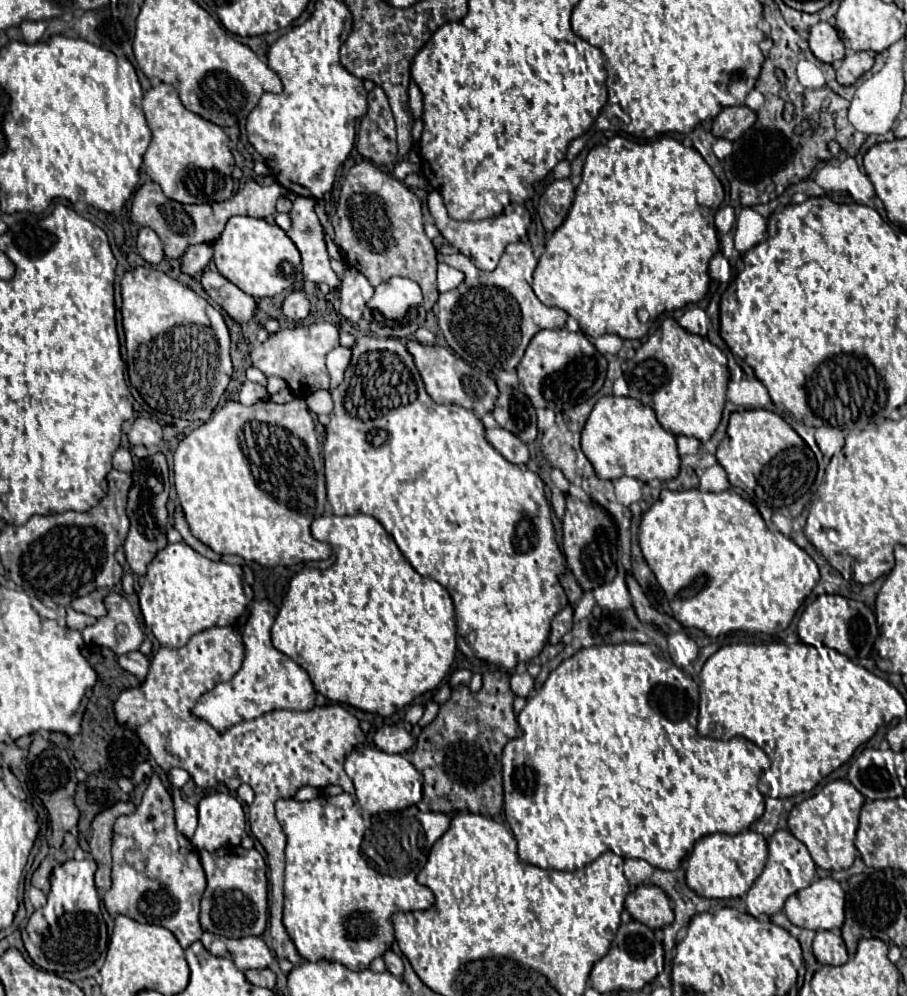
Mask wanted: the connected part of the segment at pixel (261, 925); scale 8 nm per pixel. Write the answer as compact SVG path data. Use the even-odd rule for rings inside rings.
M233 848L207 852L199 850L207 874L207 890L201 900L201 926L207 932L243 938L261 936L267 926L267 866L263 856L251 848Z

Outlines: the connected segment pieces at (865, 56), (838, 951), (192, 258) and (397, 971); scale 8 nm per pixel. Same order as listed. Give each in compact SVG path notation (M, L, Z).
M845 48L845 58L837 70L837 82L841 86L851 86L855 84L865 72L871 70L874 65L874 56L869 54L871 50L855 52L850 48Z
M819 930L813 940L813 954L819 964L845 964L847 962L847 950L843 944L843 938L837 932L831 930Z
M209 244L189 246L189 250L181 258L181 270L189 276L199 276L211 262L211 258L213 258L213 248Z
M387 950L387 952L383 954L383 960L385 960L387 970L389 970L393 976L397 976L397 978L403 976L403 960L401 960L393 950Z

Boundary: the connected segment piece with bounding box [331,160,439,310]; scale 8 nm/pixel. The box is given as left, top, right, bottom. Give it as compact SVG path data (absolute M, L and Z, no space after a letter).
M363 160L345 176L337 206L339 214L335 212L331 224L335 230L335 244L343 250L347 262L363 272L373 286L391 276L413 278L423 290L425 308L431 310L439 298L435 276L437 256L433 242L423 232L419 198L403 182Z

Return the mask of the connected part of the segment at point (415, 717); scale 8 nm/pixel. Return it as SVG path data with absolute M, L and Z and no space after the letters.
M417 704L410 705L404 719L401 721L403 723L408 722L412 725L416 725L422 718L424 713L424 707Z

